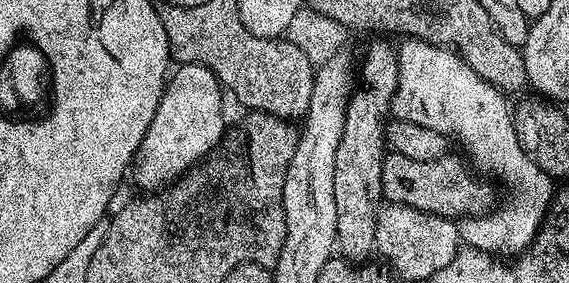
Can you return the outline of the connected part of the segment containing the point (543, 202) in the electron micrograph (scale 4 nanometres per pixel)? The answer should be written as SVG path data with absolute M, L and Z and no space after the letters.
M404 38L402 42L403 44L398 44L397 47L399 76L397 77L395 96L391 102L390 114L398 122L423 125L425 129L437 129L437 133L450 137L454 142L456 139L467 150L468 156L466 155L466 158L476 172L486 173L498 180L500 184L503 182L507 186L508 197L504 203L502 200L487 214L473 215L466 220L465 243L466 246L477 249L486 255L496 257L518 257L522 255L531 246L531 242L535 239L536 233L539 232L539 228L542 226L551 206L553 198L551 176L546 175L533 162L529 153L525 153L525 149L521 149L521 141L517 141L517 133L515 132L513 111L510 106L507 108L508 100L502 92L489 85L489 81L477 77L477 73L473 73L473 69L469 69L469 65L465 65L463 58L455 54L450 47L438 47L436 43L430 43L424 39Z

